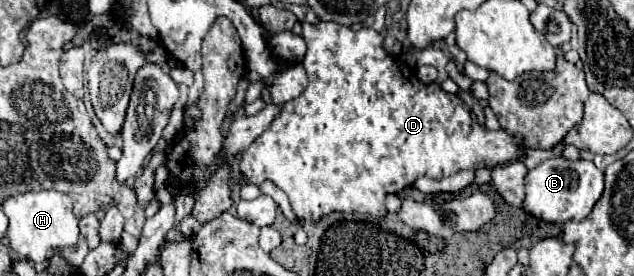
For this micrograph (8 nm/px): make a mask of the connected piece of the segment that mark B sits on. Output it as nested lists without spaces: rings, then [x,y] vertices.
[[[550,157],[546,161],[542,161],[540,165],[536,165],[534,169],[528,171],[526,179],[524,179],[524,203],[522,209],[546,223],[566,223],[566,221],[582,221],[594,207],[594,203],[600,199],[602,191],[604,191],[604,173],[592,163],[592,161],[570,161],[564,157]]]

